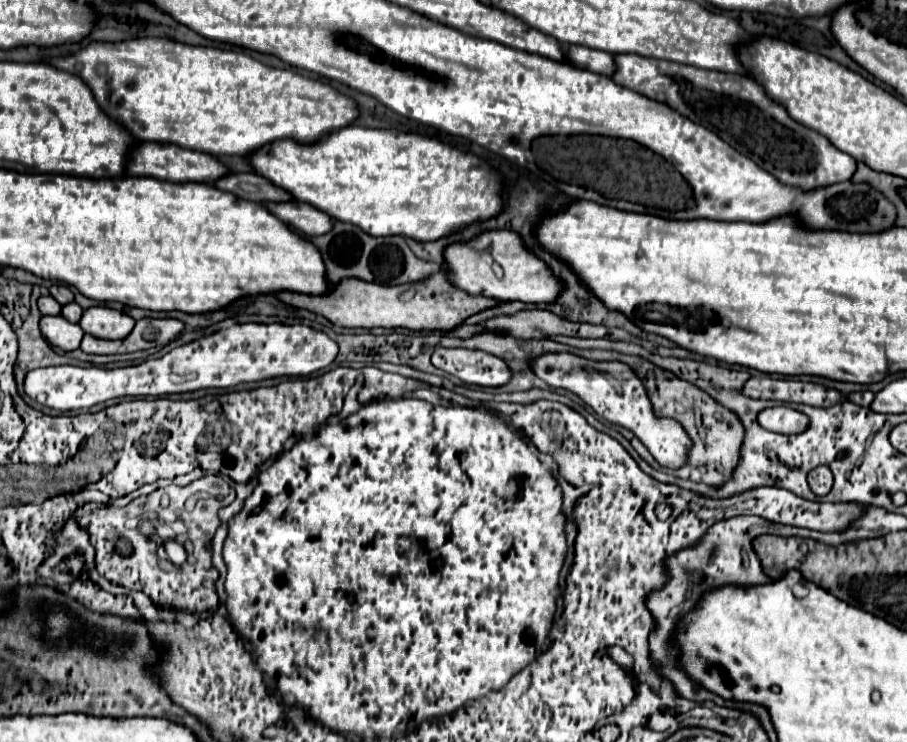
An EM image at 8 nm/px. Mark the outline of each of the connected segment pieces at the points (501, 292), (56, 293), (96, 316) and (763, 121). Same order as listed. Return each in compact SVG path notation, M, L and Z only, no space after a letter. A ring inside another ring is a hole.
M486 231L470 243L454 243L444 251L450 269L450 281L472 295L494 297L500 301L522 303L550 303L562 293L562 281L548 269L548 265L530 249L514 231ZM494 267L502 269L502 275Z
M52 285L52 287L50 287L50 295L52 295L60 305L66 305L66 303L72 303L72 301L74 301L74 295L72 295L72 291L70 291L66 285Z
M90 307L80 319L84 333L98 339L124 339L134 329L134 319L108 307Z
M618 55L614 59L618 61L618 71L612 77L614 83L654 101L662 101L694 123L712 129L728 145L750 157L784 185L810 191L848 181L856 171L854 157L838 151L824 135L794 121L788 111L772 101L764 87L750 77L694 69L690 65L674 65L672 61L654 61L650 57Z

